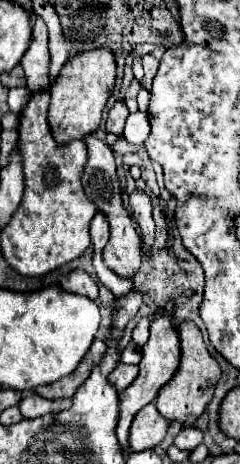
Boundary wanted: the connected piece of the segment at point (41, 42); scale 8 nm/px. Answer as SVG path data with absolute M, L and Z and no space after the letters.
M41 18L33 24L33 40L25 56L21 58L21 66L27 76L27 88L33 92L47 90L47 66L49 66L49 48L47 48L47 26Z

